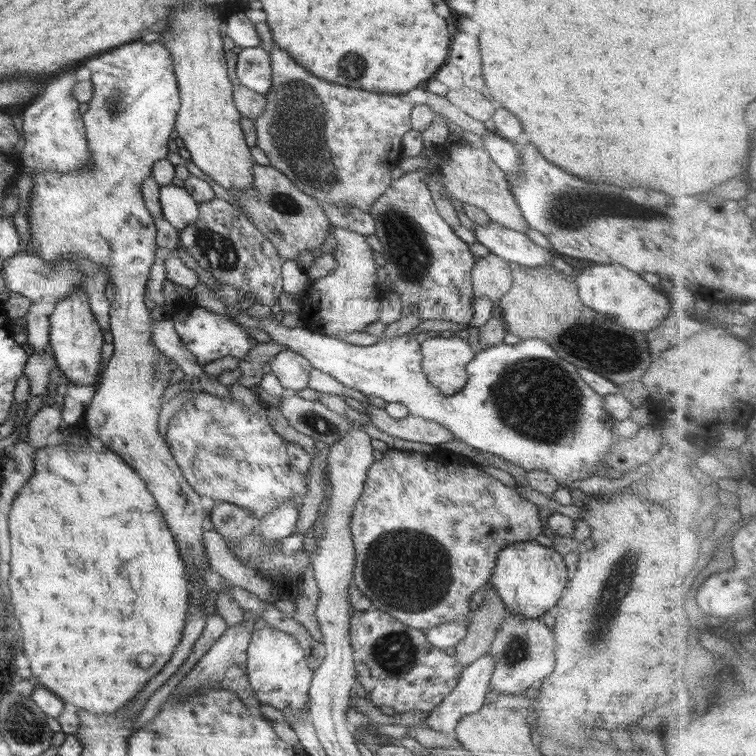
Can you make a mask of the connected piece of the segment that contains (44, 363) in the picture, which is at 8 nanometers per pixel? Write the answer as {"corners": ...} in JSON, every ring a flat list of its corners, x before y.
{"corners":[[34,351,33,354,28,356,24,375,28,377,29,390,32,395,37,398,40,395,50,395,52,393,50,373,57,367,55,358,51,357,49,352]]}

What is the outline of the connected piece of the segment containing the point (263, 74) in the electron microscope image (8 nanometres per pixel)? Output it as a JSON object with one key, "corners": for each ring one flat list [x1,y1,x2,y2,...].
{"corners":[[261,47,244,48,237,55,235,71,240,85,266,96,273,81,271,57,266,50]]}

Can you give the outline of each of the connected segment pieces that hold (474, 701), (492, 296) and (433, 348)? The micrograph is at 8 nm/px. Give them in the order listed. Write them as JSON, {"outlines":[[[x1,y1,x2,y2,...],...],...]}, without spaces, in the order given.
{"outlines":[[[490,652,464,668,453,691,428,712,425,719,427,727,448,734,455,730,461,716,476,712,490,690,494,669,495,660]],[[496,254,478,258,472,269,472,286,476,297,497,302,507,297,514,285,509,263]],[[457,334,449,338,440,335,428,337,420,345,423,356,421,367,430,384,439,388,440,392,446,396,460,392,469,379,468,364,474,358,477,350]]]}

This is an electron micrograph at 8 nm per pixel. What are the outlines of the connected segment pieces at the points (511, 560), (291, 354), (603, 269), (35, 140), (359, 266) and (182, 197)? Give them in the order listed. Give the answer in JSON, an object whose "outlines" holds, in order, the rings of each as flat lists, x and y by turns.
{"outlines":[[[536,541,514,542,503,548,497,554,489,580,508,613,526,619,542,618,543,614,553,612,568,581,568,568,563,555]],[[292,349,282,350,269,360,272,374,275,374,286,393,293,393,309,386,309,374,313,367,309,360]],[[589,264,588,268,575,276,580,300,586,306,610,316,620,326,645,333,659,327,662,320,670,314,670,300,662,294,664,290,654,288,650,282,620,264]],[[78,64,74,68,70,67,68,70,50,76,41,97,34,101,34,104,27,106,27,110,24,110,22,141,19,146,22,167,17,172,13,185,17,187,20,202,17,213,12,217,17,234,20,234,20,253,26,253,32,234,26,213,30,208,28,197,31,194,33,176,37,172,68,174,91,164,91,154,89,153,91,150,88,148,85,126,79,112,79,102,70,94,72,85,77,81,76,72,81,65]],[[331,225,329,231,337,242,333,252,336,268,316,279,306,295,301,297,300,316,304,328,338,339,344,334,362,332,366,326,379,320,377,292,380,284,376,276,379,265,376,264,374,252,363,234,338,225]],[[173,183,159,188,159,203,163,217,179,231,190,227,199,217,199,203,184,188]]]}

